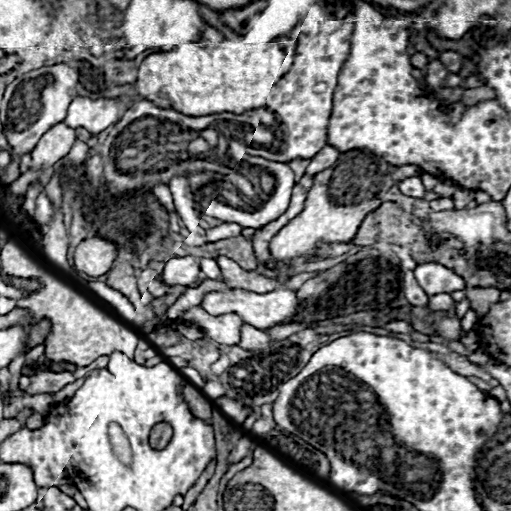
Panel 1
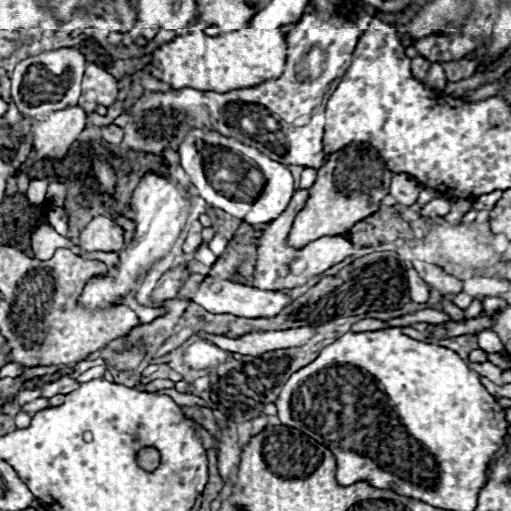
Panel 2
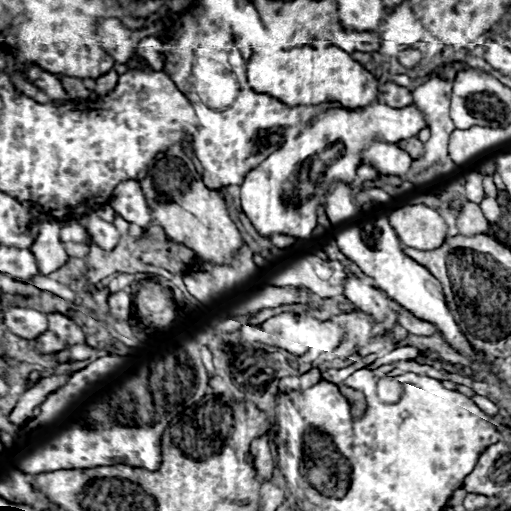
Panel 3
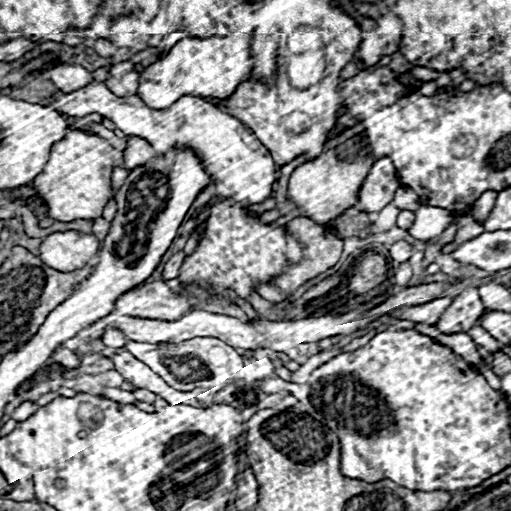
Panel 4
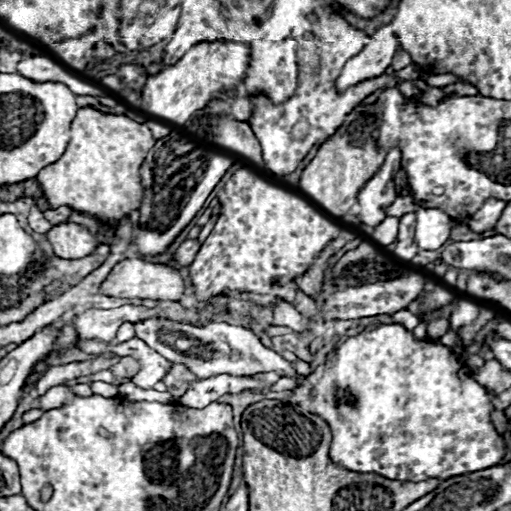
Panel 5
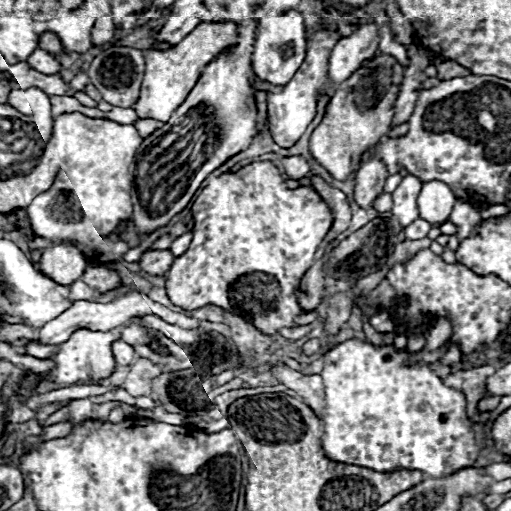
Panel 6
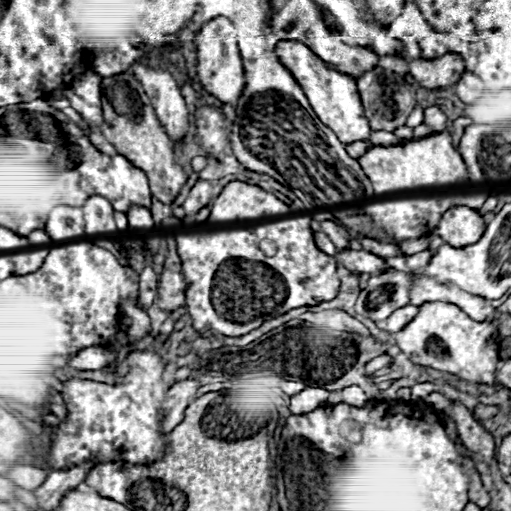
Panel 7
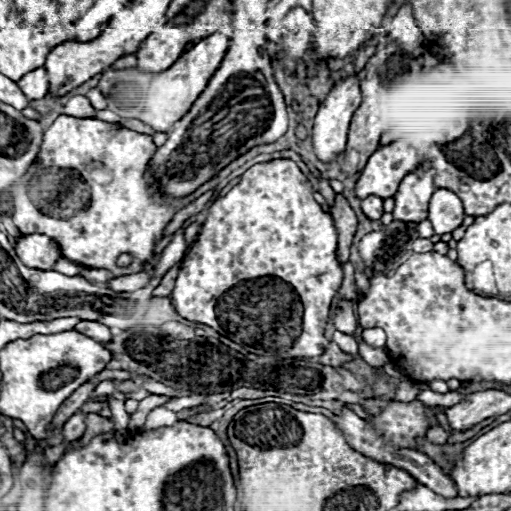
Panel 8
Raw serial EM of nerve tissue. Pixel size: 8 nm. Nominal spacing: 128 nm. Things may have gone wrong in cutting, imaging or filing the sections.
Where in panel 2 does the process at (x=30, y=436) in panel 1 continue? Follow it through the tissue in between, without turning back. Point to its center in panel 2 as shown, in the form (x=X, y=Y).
(x=104, y=493)

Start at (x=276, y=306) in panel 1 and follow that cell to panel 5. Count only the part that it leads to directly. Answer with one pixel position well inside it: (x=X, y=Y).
(x=132, y=278)

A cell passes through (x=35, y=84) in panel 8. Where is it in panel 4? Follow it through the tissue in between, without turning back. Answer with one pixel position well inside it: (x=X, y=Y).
(x=70, y=77)

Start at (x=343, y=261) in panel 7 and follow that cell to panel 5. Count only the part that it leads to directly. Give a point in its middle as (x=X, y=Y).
(x=187, y=252)

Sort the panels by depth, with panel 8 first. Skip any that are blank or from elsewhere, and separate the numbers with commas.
8, 7, 6, 5, 4, 3, 2, 1

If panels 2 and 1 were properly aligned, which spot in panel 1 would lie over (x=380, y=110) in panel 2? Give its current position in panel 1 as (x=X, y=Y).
(x=383, y=103)

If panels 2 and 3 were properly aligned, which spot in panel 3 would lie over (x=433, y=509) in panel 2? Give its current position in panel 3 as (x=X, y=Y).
(x=52, y=479)

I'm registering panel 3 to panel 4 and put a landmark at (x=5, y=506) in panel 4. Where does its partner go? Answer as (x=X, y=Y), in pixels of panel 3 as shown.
(x=502, y=497)

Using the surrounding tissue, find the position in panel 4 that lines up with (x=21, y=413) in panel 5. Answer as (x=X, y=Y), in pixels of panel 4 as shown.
(x=7, y=421)

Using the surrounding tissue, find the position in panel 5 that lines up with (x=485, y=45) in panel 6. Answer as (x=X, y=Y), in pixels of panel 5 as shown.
(x=487, y=65)

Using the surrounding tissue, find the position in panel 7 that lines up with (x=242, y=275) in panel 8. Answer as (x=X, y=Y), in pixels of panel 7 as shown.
(x=266, y=257)

